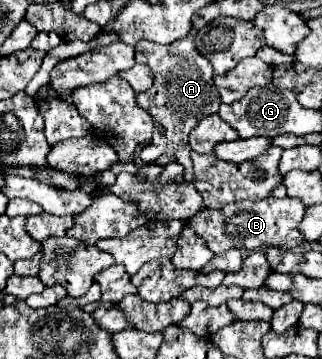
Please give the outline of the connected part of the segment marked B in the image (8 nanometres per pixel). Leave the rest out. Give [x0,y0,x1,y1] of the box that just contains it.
[188,198,306,256]

